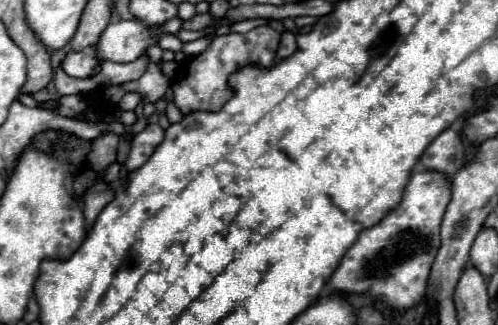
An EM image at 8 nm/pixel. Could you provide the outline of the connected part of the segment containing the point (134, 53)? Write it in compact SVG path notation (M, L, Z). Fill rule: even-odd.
M175 17L163 25L147 25L141 21L121 21L113 19L103 31L97 57L113 63L131 63L147 53L149 47L157 45L161 35L177 35L181 29L181 19Z

